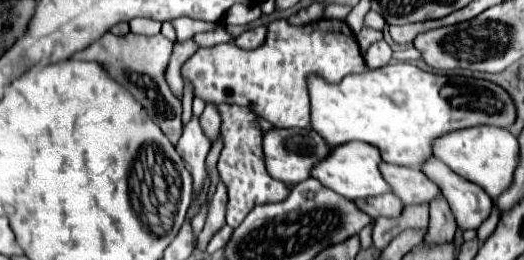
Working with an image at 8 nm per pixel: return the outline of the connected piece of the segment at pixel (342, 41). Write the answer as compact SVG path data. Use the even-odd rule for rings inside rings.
M277 19L267 27L267 41L263 47L243 51L235 43L215 47L201 47L183 65L183 79L191 79L195 97L207 103L243 105L267 119L275 127L311 127L311 103L307 79L311 75L323 77L327 83L339 83L351 73L365 73L367 65L361 55L355 33L345 21L319 19L309 25L289 25Z

